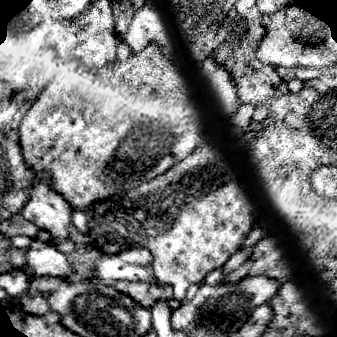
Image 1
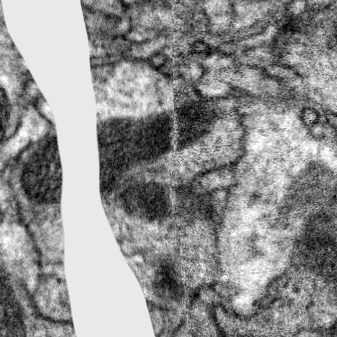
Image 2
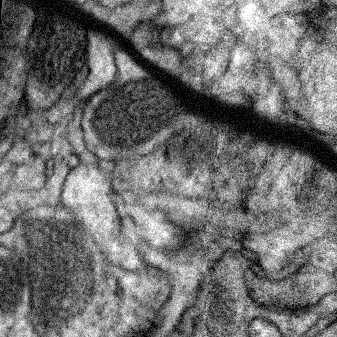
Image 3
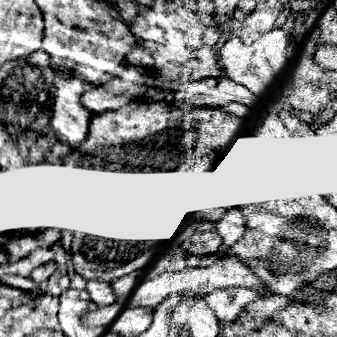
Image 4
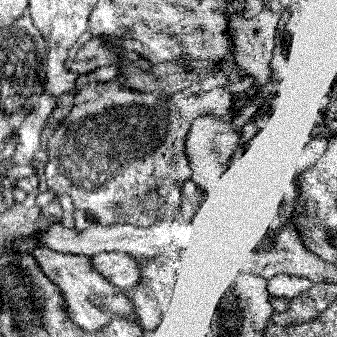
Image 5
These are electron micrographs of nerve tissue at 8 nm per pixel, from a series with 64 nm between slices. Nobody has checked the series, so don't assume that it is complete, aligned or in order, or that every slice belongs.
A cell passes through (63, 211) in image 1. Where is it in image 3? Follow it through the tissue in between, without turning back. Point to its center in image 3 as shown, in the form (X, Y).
(87, 190)

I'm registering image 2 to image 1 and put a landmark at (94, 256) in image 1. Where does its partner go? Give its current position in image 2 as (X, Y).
(11, 168)

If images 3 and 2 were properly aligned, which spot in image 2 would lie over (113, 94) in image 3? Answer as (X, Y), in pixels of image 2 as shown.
(45, 147)

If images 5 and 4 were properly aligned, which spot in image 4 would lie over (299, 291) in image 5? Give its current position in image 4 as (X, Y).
(240, 303)

